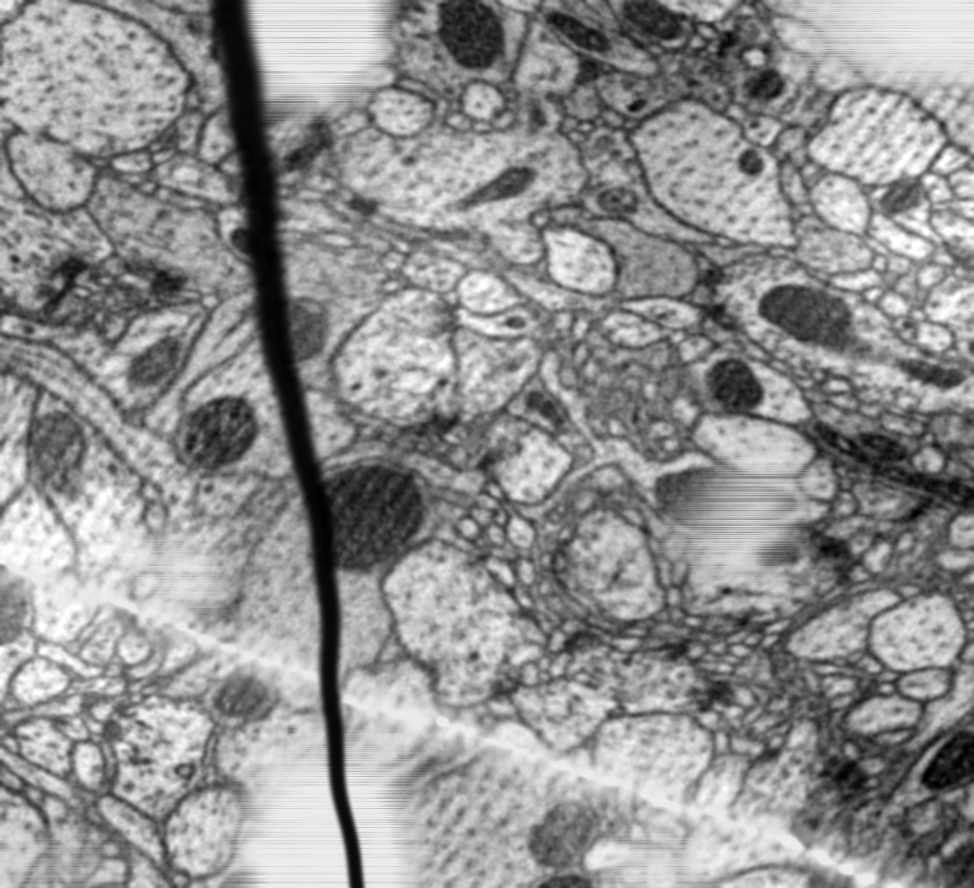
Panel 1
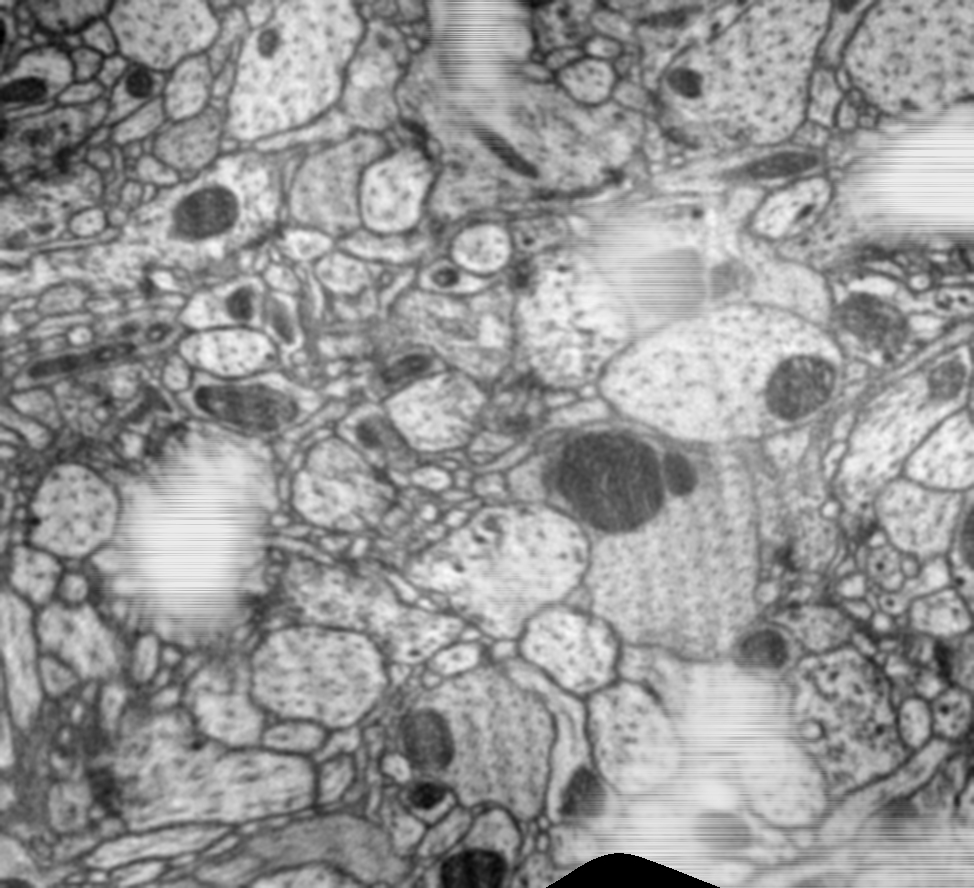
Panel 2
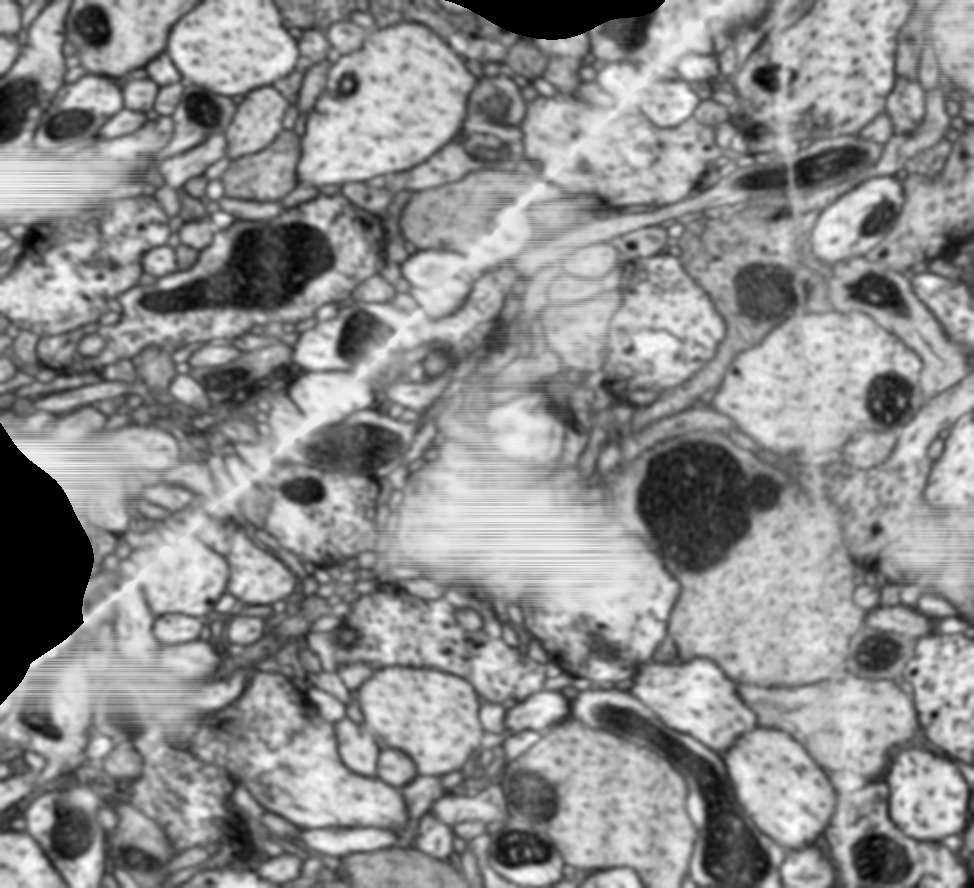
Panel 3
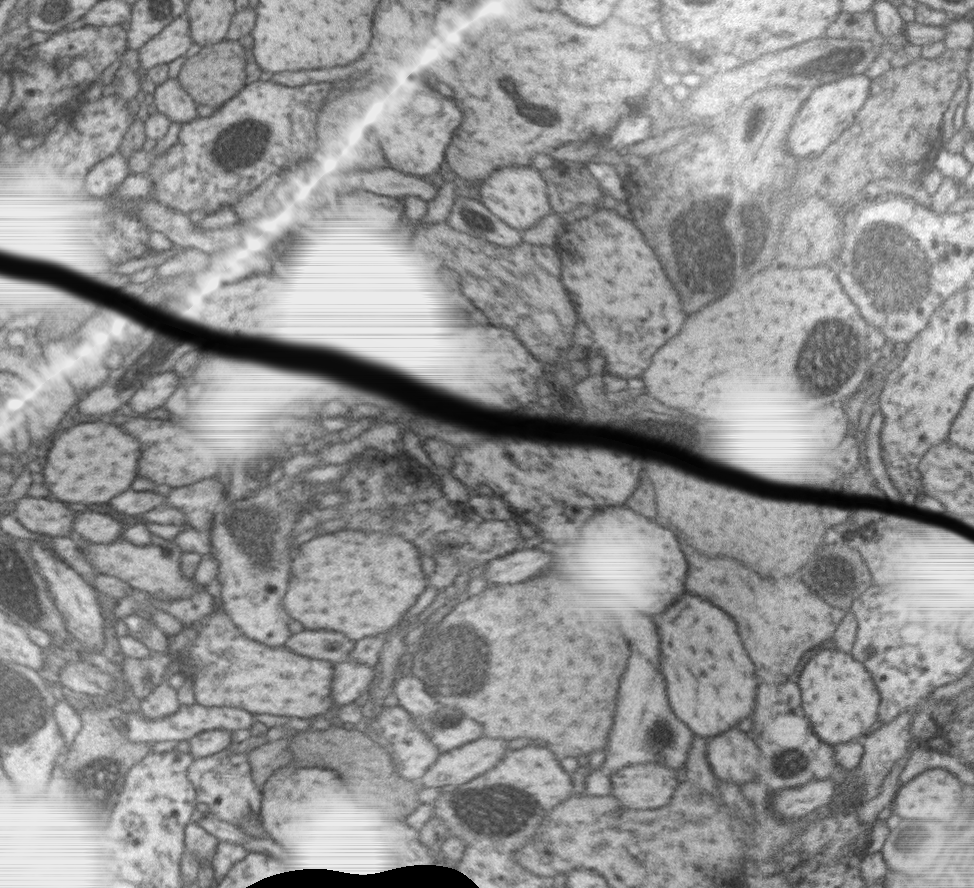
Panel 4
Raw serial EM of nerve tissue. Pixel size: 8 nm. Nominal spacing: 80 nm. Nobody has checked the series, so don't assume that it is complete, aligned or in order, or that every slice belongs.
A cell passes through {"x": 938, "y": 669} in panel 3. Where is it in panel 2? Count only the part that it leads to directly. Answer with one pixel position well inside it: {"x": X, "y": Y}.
{"x": 848, "y": 696}

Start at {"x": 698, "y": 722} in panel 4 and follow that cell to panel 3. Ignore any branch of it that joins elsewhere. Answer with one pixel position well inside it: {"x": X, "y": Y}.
{"x": 781, "y": 790}

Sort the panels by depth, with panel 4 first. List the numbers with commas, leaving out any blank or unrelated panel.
4, 2, 1, 3

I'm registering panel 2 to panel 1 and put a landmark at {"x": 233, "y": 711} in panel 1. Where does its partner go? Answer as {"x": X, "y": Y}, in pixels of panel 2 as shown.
{"x": 766, "y": 662}

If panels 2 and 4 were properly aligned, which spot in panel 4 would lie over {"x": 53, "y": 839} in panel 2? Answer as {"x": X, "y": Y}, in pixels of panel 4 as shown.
{"x": 132, "y": 709}

